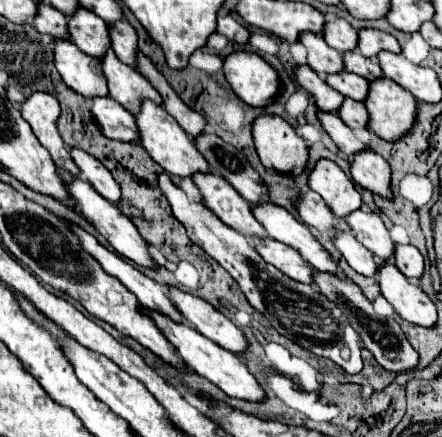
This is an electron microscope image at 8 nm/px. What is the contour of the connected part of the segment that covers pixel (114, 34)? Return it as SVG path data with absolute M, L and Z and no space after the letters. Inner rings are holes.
M116 22L114 26L110 26L110 38L112 38L112 50L116 52L116 56L132 66L134 70L138 70L138 36L136 30L128 24L128 22Z

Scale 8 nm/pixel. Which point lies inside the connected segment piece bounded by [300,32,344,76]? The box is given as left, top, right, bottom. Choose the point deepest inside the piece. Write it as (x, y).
(321, 58)

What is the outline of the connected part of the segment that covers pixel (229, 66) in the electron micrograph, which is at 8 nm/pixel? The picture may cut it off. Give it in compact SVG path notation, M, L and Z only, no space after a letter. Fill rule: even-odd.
M234 52L224 60L224 74L240 100L264 108L280 90L278 72L254 52Z

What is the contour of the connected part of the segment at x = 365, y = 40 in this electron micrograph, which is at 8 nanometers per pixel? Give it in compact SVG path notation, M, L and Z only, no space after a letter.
M364 28L360 30L360 44L358 50L366 56L366 58L376 58L378 52L388 50L388 52L400 52L400 44L392 34L380 32L380 30L372 30L372 28Z

